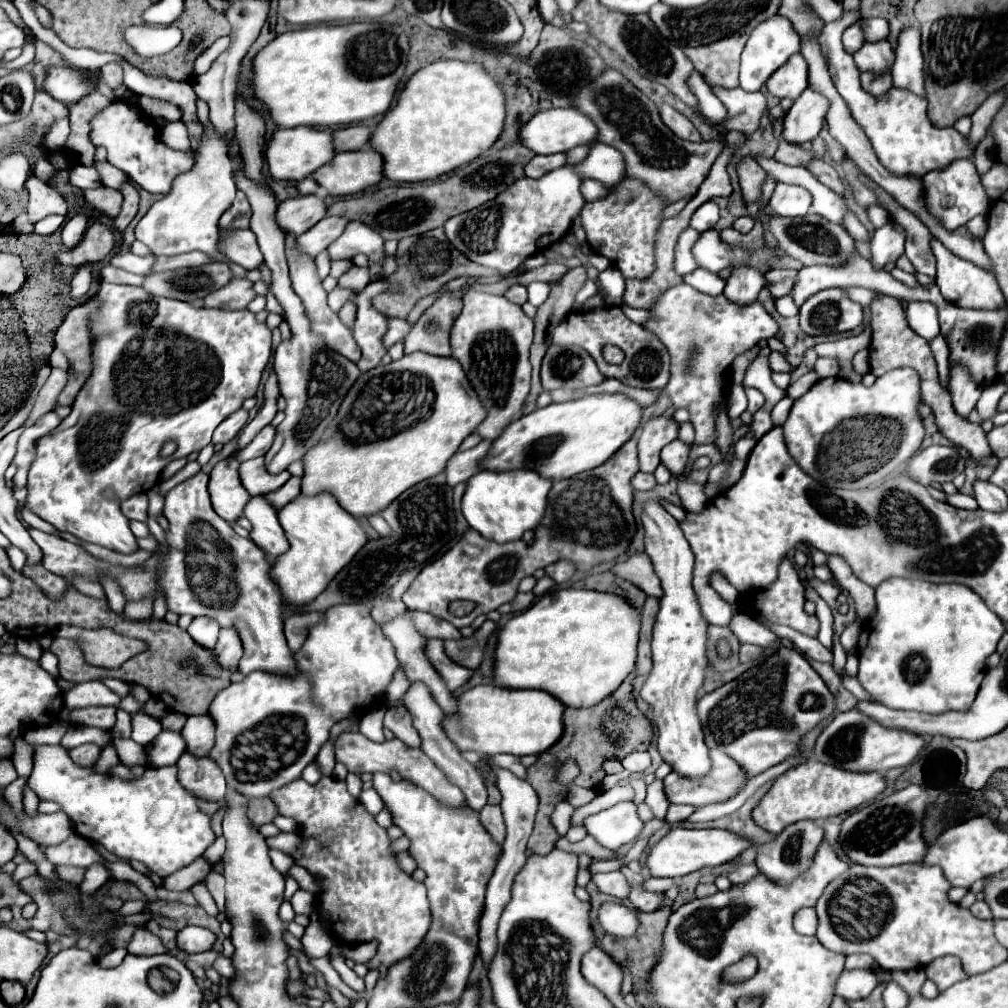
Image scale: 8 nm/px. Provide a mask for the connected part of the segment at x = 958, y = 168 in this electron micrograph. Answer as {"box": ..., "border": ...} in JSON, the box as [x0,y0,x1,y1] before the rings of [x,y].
{"box":[923,158,991,230],"border":[[[959,158],[959,160],[953,160],[951,164],[947,164],[945,168],[927,172],[923,176],[923,184],[925,184],[925,202],[931,210],[931,214],[937,216],[949,230],[959,228],[959,226],[967,224],[971,218],[989,212],[991,200],[979,182],[979,174],[977,174],[971,158]]]}

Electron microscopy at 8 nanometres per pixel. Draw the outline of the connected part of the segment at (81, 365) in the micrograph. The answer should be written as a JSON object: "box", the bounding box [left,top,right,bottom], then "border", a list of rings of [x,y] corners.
{"box":[55,298,99,406],"border":[[[91,298],[83,306],[73,308],[63,324],[55,332],[55,346],[61,348],[69,358],[69,384],[57,398],[57,406],[71,406],[77,392],[83,388],[85,380],[91,376],[93,370],[93,340],[91,340],[91,326],[89,316],[97,310],[99,302]]]}

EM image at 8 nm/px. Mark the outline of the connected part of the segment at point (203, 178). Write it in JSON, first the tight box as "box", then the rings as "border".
{"box":[135,100,241,260],"border":[[[197,100],[197,118],[203,124],[203,138],[199,148],[195,150],[195,164],[191,170],[179,174],[173,180],[173,186],[167,196],[155,202],[149,212],[139,220],[135,228],[137,240],[151,248],[155,256],[175,256],[199,250],[213,260],[223,260],[221,252],[217,250],[219,242],[219,218],[221,214],[233,204],[237,184],[235,172],[241,170],[241,156],[239,156],[239,142],[235,130],[229,134],[217,134],[215,126],[209,120],[207,104]]]}

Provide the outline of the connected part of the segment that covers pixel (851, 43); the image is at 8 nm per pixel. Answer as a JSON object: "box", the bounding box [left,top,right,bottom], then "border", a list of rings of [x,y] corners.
{"box":[843,20,865,54],"border":[[[861,20],[851,24],[845,32],[843,32],[843,46],[849,54],[855,54],[861,46],[865,44],[865,34],[863,34],[863,28],[861,28]]]}

